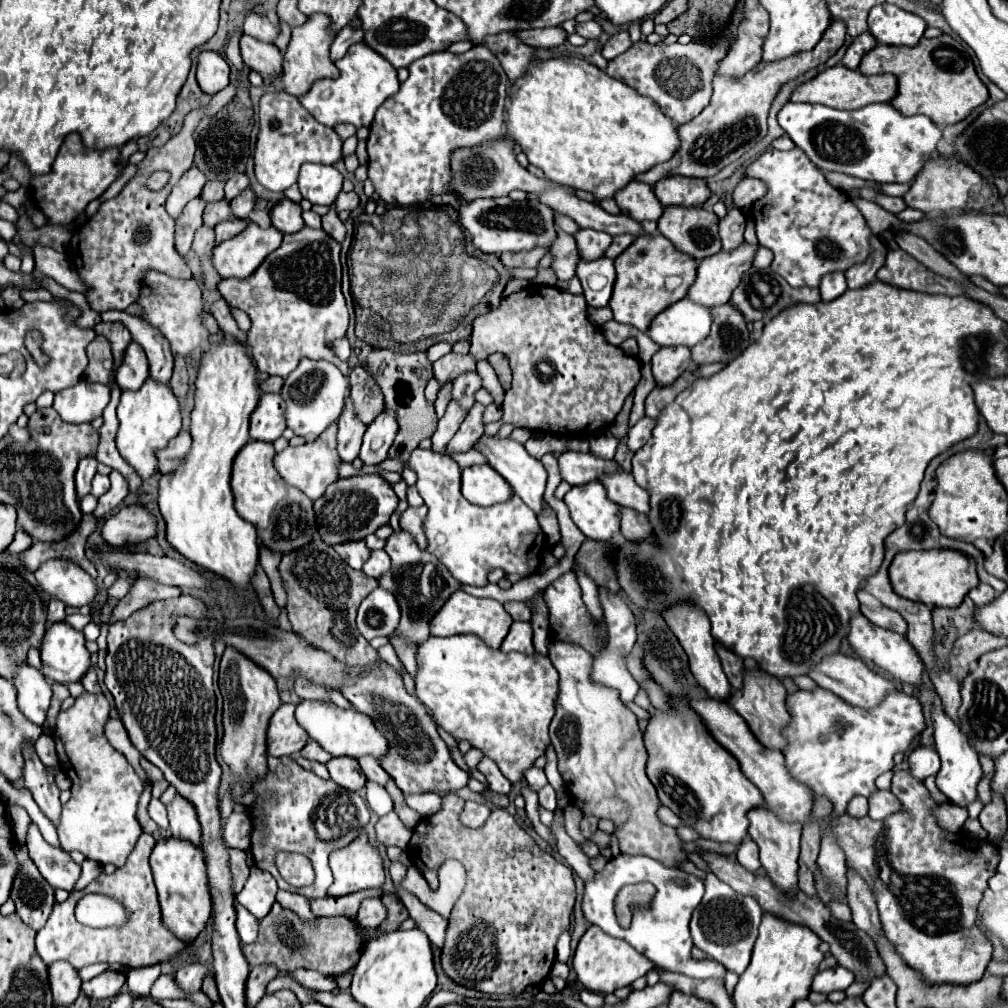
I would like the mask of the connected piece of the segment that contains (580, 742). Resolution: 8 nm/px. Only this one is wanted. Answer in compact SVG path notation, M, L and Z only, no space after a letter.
M552 642L552 644L550 644L550 654L548 654L548 658L552 660L554 668L556 668L558 674L560 674L560 694L558 694L558 700L556 700L556 714L554 714L552 724L550 724L550 740L552 740L552 744L554 744L554 748L556 748L556 754L558 754L558 772L560 772L560 776L562 776L564 784L566 784L566 790L568 790L574 798L578 798L578 800L572 800L572 804L578 806L580 812L582 812L584 816L596 816L598 820L610 820L610 822L614 822L614 826L616 826L614 836L618 838L618 844L620 844L620 852L622 852L622 854L644 854L644 856L650 856L650 858L658 860L660 864L664 864L664 866L668 866L668 868L672 868L672 866L678 868L680 862L686 862L686 860L688 860L688 854L682 850L682 840L680 840L676 828L670 828L670 826L662 824L660 818L656 816L658 806L660 806L660 800L658 800L658 796L656 796L656 788L652 786L652 782L648 780L648 776L646 776L646 772L644 772L648 754L646 754L646 748L644 748L644 742L642 742L642 732L640 732L640 726L638 726L638 718L620 702L620 696L618 696L616 690L606 688L606 686L598 686L598 684L592 684L592 682L590 682L590 670L592 670L594 656L592 656L590 652L586 652L582 646L576 646L576 644L554 644L554 642Z

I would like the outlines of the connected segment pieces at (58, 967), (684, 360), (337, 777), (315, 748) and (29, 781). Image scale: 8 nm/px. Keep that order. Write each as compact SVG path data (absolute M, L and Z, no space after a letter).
M58 960L50 968L50 986L54 994L54 1004L72 1004L80 994L80 976L78 970L72 968L68 962Z
M684 346L660 348L652 356L652 374L660 388L670 386L692 364L692 352Z
M350 756L332 758L326 766L328 766L328 772L330 772L330 778L338 786L342 786L342 788L348 788L352 792L358 792L366 784L364 772L360 772L358 762L354 758L350 758Z
M310 740L304 748L302 748L302 752L300 752L304 758L308 758L308 760L316 760L316 762L322 762L322 764L326 764L332 756L324 750L324 748L320 748L320 744L316 744L314 740Z
M24 748L24 772L22 774L24 774L24 786L30 790L42 814L54 826L58 826L60 812L62 812L62 804L58 800L60 790L54 782L54 776L48 774L46 766L42 764L34 748Z

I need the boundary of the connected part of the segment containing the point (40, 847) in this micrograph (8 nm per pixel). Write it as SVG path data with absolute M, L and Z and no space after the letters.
M30 824L26 836L26 848L32 862L38 866L40 874L52 888L62 888L72 892L76 880L80 878L80 864L76 864L68 852L62 848L50 846L36 824Z

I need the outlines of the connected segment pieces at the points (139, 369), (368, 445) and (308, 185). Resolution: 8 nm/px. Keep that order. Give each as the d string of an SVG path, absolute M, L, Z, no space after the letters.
M130 342L124 352L124 364L116 368L116 382L120 388L138 390L148 376L148 360L138 342Z
M386 408L384 412L380 412L380 416L376 416L376 420L372 420L372 424L364 434L364 442L360 450L360 458L364 460L364 464L376 466L384 462L396 432L398 432L396 412Z
M304 164L304 168L300 168L298 186L302 196L312 204L330 206L342 190L342 174L334 166Z

